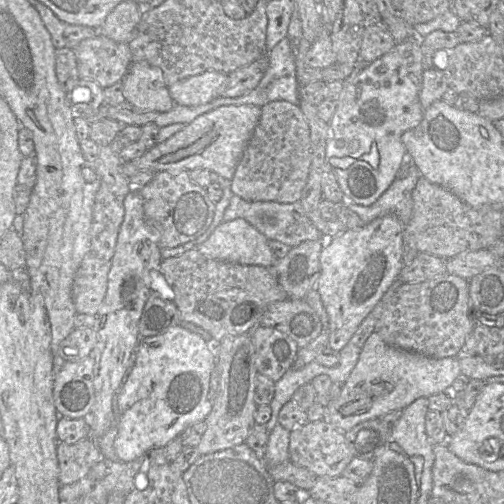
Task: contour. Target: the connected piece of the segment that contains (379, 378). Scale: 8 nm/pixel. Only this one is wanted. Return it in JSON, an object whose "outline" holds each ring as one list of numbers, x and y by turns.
{"outline":[[374,331,367,338,354,369,342,384,339,397,332,407,326,408,323,420,347,432,363,421,403,410,418,398,445,392,460,374,456,357,432,358,390,346]]}

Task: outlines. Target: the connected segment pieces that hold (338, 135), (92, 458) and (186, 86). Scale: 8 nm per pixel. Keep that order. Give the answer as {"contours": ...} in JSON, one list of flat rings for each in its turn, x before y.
{"contours":[[[415,38,395,44,390,51,356,70,344,81,343,90,336,102,336,110,328,123,325,161,329,163,333,157,354,159,354,163,347,169,331,166,343,194,354,203,362,206,372,205,397,178,397,172,407,154,401,139,402,135,404,132,416,128,422,121,425,112,419,100,424,70,421,40]],[[91,437,74,444,59,442,57,460,60,484,67,485,85,478,90,469,104,459,98,441]],[[206,71,177,81,169,87,175,105,200,106,222,97,227,86,228,74]]]}

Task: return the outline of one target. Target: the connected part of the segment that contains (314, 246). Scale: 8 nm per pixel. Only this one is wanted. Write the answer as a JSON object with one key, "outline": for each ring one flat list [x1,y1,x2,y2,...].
{"outline":[[321,239,307,240,291,248,285,257,276,259,271,268,288,299,304,299,311,289,315,289,322,250]]}

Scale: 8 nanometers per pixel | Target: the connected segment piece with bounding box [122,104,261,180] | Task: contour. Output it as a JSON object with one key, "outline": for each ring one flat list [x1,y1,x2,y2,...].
{"outline":[[256,105,221,106,197,117,165,142,147,150,141,158,124,163,122,173,131,178,142,171,158,173,204,169,231,180,260,116,261,107]]}

